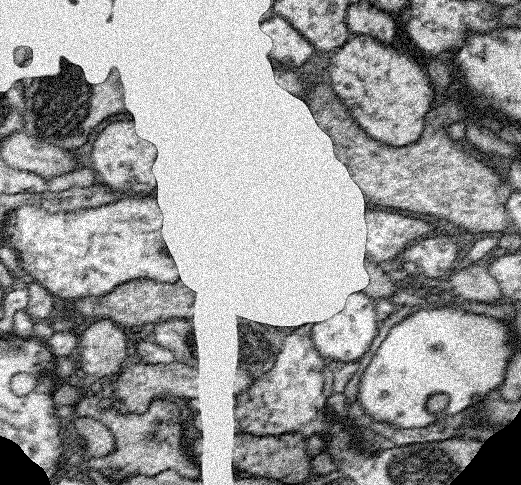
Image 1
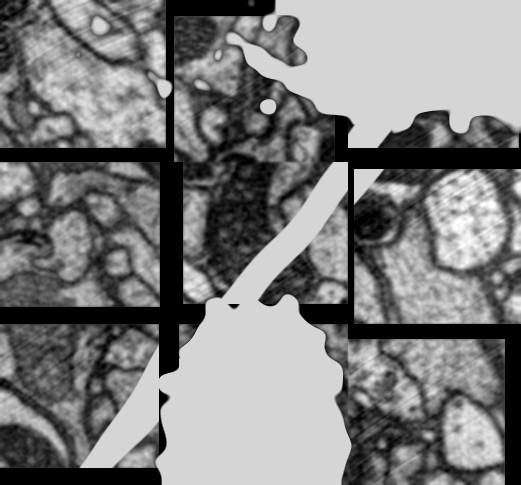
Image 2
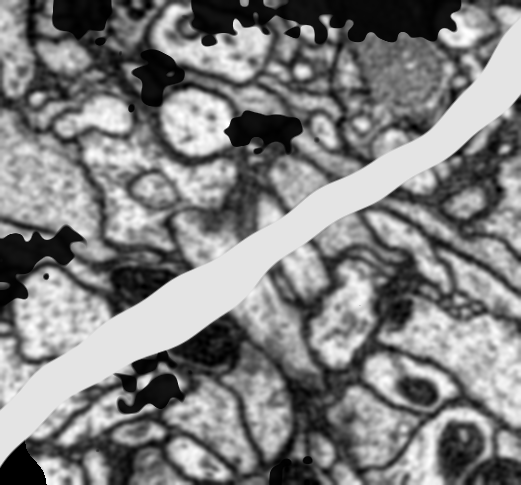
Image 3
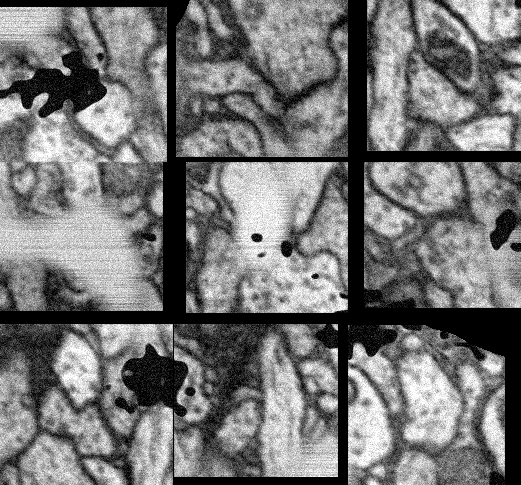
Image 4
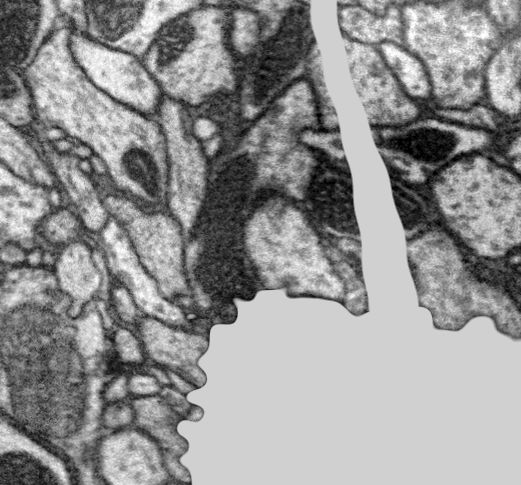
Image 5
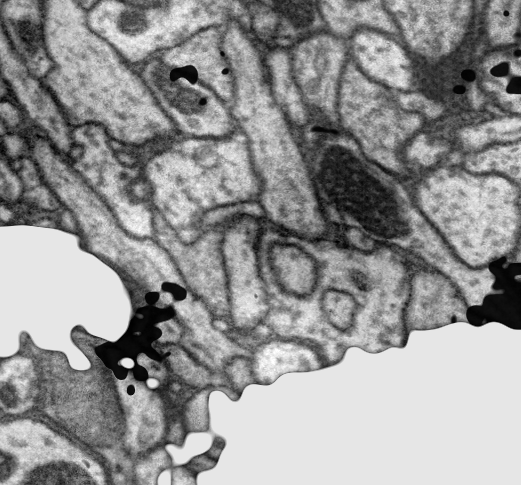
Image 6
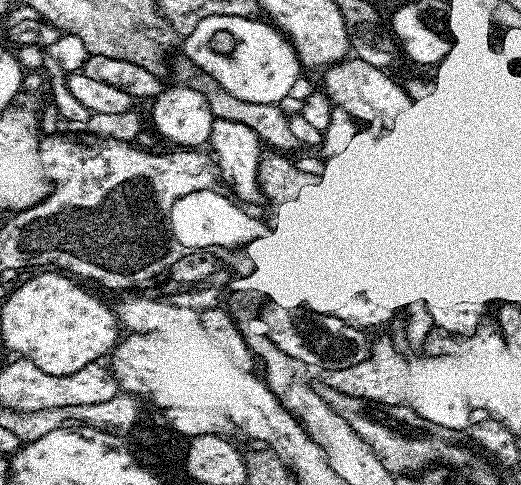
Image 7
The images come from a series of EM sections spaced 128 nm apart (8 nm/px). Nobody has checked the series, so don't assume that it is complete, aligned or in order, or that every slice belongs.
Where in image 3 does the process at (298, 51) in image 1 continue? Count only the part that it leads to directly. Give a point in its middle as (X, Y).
(192, 459)

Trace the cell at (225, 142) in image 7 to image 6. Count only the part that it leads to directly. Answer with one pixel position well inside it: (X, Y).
(247, 292)

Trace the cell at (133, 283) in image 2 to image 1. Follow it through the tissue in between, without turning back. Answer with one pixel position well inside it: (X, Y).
(137, 385)

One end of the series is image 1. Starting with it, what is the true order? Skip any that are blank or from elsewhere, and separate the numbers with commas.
1, 2, 5, 3, 6, 4, 7

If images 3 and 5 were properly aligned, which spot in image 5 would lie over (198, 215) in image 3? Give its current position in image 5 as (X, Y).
(284, 281)

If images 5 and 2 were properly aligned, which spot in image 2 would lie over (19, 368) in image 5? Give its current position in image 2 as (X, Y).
(21, 339)

